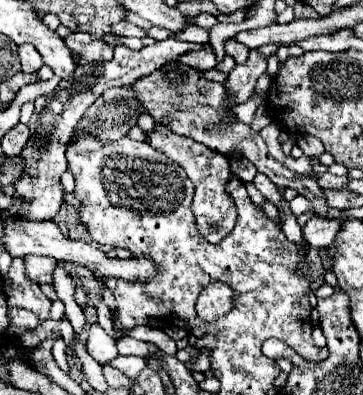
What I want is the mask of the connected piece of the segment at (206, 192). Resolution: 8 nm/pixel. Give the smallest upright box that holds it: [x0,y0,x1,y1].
[147,122,237,244]

